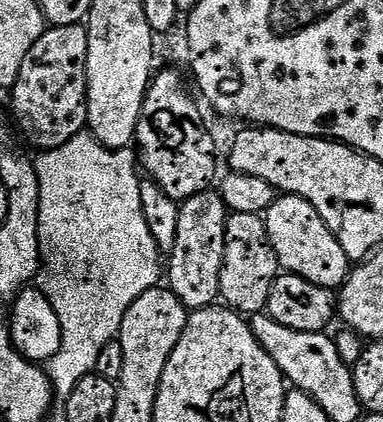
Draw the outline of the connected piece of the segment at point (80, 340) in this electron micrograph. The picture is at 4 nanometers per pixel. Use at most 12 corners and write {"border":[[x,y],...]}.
{"border":[[42,153],[37,287],[65,398],[161,280],[137,160]]}

